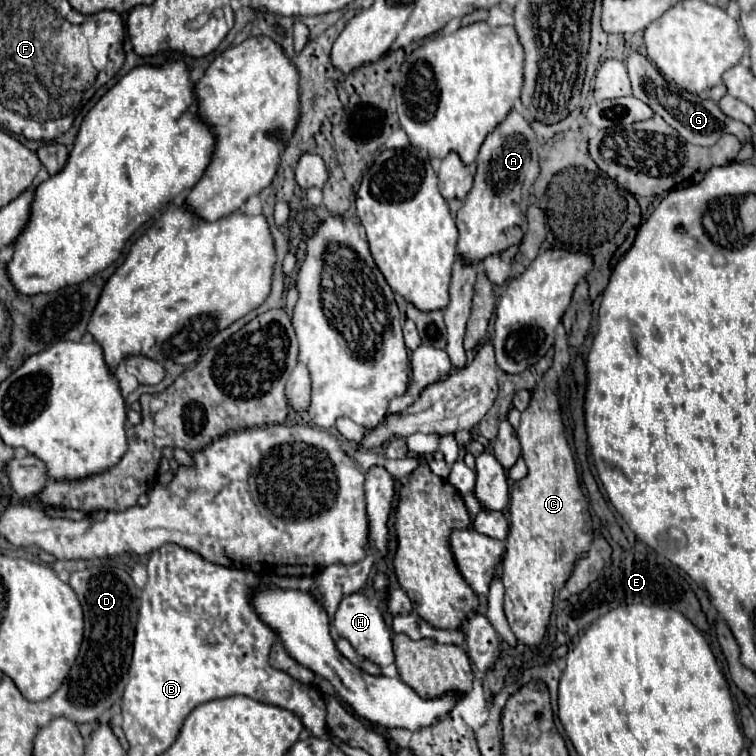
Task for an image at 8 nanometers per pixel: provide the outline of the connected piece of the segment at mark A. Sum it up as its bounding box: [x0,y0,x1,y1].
[457,111,539,261]

